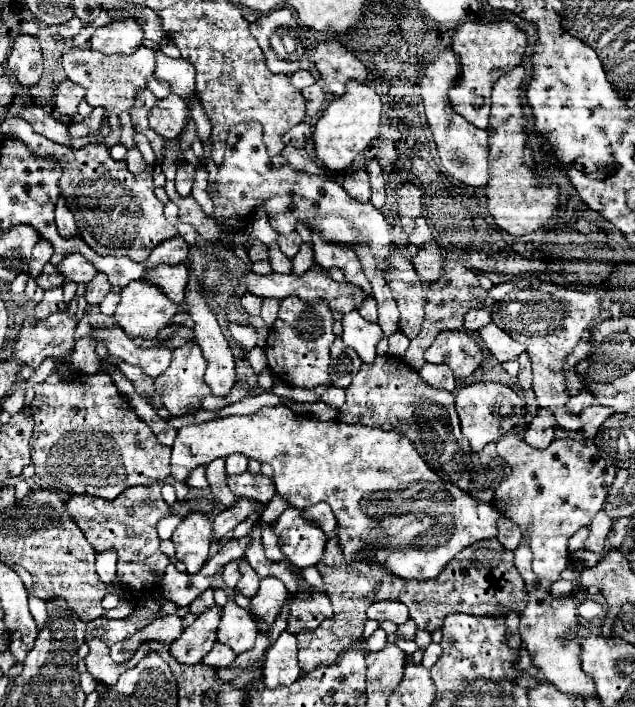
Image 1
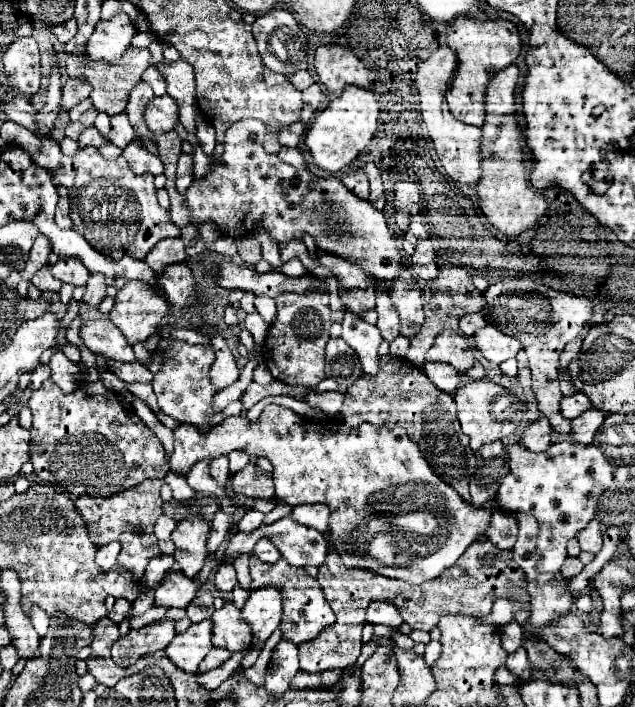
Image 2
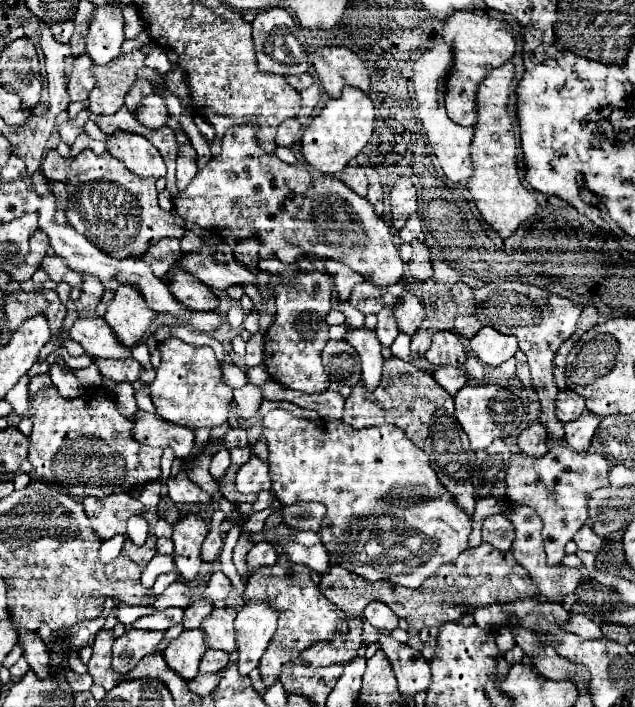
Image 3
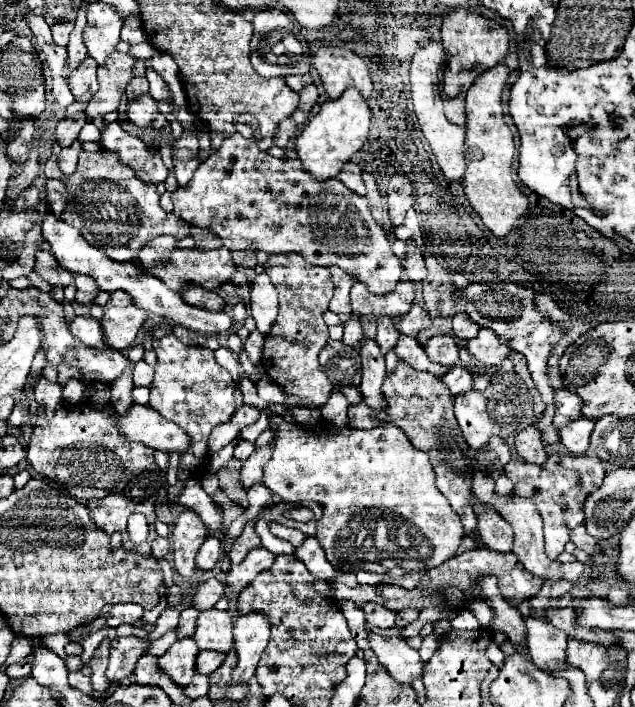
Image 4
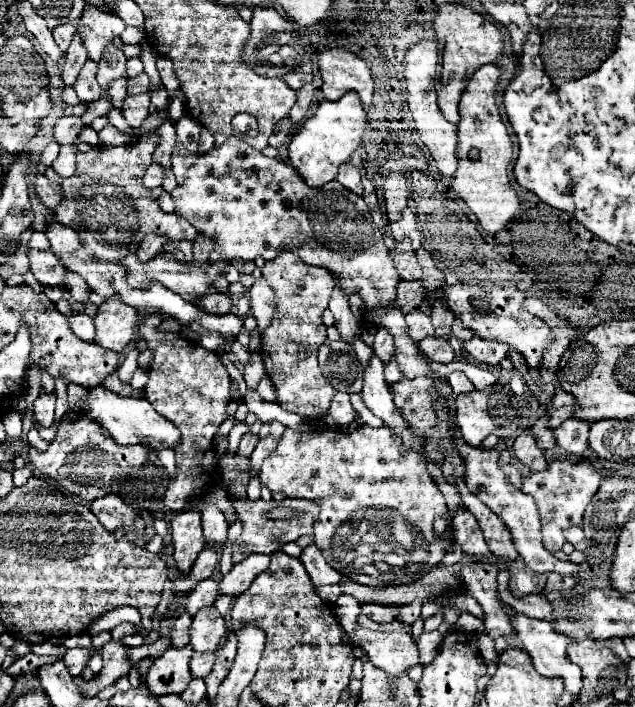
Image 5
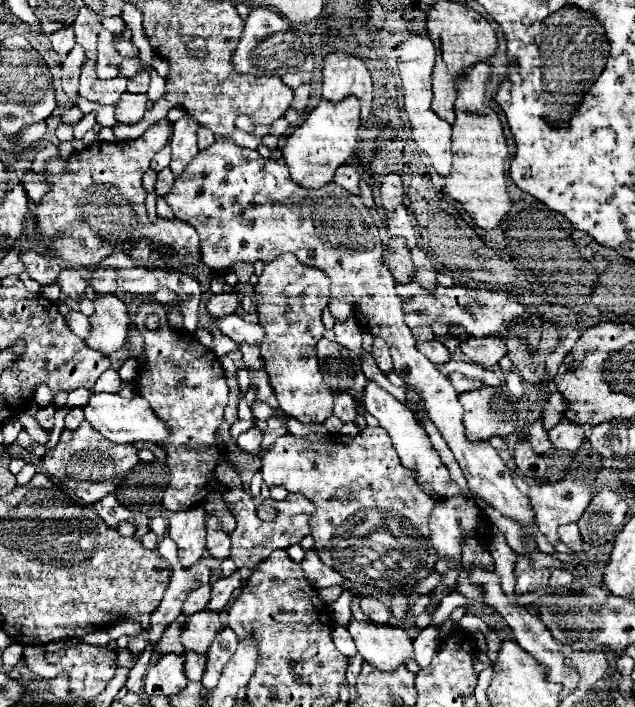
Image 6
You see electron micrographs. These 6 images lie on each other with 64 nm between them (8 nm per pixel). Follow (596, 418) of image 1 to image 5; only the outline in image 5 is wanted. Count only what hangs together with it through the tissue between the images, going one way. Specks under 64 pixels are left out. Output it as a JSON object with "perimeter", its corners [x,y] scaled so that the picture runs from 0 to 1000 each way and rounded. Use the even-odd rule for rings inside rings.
{"perimeter":[[[894,591],[872,605],[872,622],[891,639],[917,642],[926,634],[926,605],[929,600],[910,600],[910,594]]]}

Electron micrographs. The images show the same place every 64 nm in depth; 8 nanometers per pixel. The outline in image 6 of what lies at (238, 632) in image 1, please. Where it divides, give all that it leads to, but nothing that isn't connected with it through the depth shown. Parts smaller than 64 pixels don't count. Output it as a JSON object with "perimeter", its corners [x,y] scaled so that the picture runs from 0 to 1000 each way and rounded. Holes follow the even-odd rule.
{"perimeter":[[[309,866],[296,871],[290,880],[290,891],[283,900],[283,911],[306,922],[321,925],[334,911],[337,900],[346,894],[346,871],[337,866]]]}

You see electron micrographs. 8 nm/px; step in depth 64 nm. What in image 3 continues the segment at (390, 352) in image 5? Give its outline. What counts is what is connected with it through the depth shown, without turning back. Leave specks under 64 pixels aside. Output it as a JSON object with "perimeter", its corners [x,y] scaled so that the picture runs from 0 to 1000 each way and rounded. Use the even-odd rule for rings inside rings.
{"perimeter":[[[602,436],[595,441],[595,461],[592,461],[592,475],[598,481],[598,487],[605,492],[614,492],[617,484],[624,481],[627,475],[627,461],[624,461],[624,453],[620,453],[620,444],[617,444],[617,436]]]}

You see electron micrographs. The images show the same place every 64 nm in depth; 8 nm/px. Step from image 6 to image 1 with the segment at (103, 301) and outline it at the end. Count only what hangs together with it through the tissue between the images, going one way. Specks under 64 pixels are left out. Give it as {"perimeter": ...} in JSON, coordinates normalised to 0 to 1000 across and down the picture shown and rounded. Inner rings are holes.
{"perimeter":[[[214,396],[192,407],[189,413],[189,430],[176,450],[183,458],[205,475],[205,478],[233,478],[243,481],[246,472],[265,461],[271,447],[280,441],[280,430],[271,430],[258,413],[252,413],[249,405],[236,402],[233,396]]]}

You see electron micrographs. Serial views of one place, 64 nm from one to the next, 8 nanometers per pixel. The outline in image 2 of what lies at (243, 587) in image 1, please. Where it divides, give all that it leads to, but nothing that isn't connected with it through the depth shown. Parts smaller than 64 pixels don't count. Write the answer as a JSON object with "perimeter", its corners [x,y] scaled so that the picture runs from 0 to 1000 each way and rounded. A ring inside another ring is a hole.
{"perimeter":[[[375,784],[369,789],[369,803],[372,803],[373,820],[384,829],[384,835],[394,835],[394,806],[392,806],[394,784]]]}

